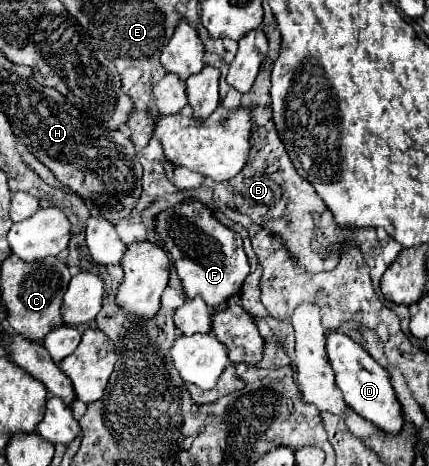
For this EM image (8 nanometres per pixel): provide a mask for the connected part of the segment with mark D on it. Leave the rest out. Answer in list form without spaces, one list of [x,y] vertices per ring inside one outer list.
[[[330,332],[326,336],[326,352],[336,376],[336,386],[342,390],[346,404],[380,430],[398,434],[402,430],[402,412],[400,402],[396,400],[396,392],[390,384],[388,372],[358,342],[340,332]]]

